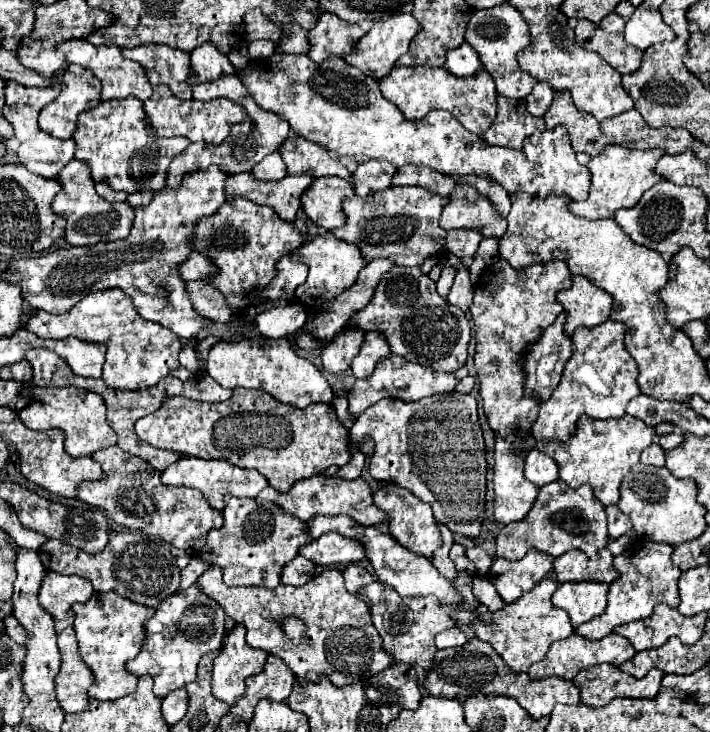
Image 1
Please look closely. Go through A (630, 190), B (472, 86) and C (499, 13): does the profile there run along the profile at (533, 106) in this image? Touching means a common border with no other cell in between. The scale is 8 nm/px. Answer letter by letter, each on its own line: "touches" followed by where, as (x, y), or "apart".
A: apart
B: apart
C: touches (530, 90)

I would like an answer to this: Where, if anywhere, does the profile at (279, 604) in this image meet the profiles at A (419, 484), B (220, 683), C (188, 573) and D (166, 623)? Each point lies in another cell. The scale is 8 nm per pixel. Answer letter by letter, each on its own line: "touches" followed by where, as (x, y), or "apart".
A: apart
B: touches (248, 643)
C: touches (202, 573)
D: touches (211, 598)

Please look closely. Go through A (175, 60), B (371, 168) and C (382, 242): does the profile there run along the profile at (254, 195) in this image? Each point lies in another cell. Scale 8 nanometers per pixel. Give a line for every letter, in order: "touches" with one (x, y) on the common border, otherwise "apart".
A: apart
B: apart
C: apart

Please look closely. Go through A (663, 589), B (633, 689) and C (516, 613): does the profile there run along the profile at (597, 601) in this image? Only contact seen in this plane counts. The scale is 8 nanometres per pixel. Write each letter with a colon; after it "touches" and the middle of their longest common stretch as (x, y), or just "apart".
A: touches (602, 612)
B: apart
C: touches (560, 608)

